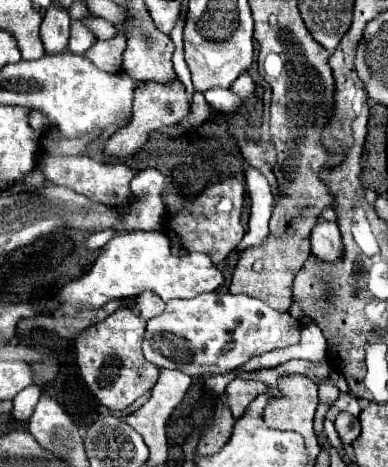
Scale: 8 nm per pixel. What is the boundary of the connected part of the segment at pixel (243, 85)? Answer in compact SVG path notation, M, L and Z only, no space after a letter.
M242 74L242 76L238 76L238 80L234 80L234 84L230 88L234 88L234 92L240 96L240 100L246 100L254 92L254 82L248 74Z

